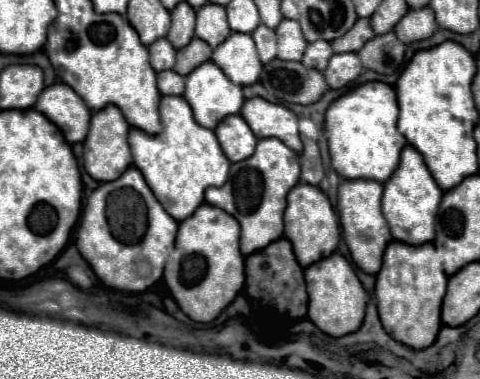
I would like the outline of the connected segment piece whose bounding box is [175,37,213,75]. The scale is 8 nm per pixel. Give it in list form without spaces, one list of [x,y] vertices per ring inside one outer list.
[[[193,37],[187,47],[183,47],[183,49],[177,51],[175,71],[179,75],[187,75],[187,73],[191,73],[191,69],[199,67],[203,61],[209,61],[211,59],[211,53],[213,51],[211,51],[211,47],[205,41]]]

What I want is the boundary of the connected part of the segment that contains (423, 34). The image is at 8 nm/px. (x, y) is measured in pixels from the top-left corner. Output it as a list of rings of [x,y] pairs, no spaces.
[[[421,7],[421,9],[409,9],[403,19],[395,25],[395,33],[403,43],[413,43],[427,39],[435,33],[435,15],[431,13],[431,7]]]

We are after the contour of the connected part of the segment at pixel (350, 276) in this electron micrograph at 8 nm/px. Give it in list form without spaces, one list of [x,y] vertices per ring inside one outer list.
[[[337,247],[333,255],[309,265],[305,269],[305,281],[307,281],[307,293],[309,293],[309,319],[327,335],[341,337],[347,333],[353,333],[359,329],[363,317],[365,317],[365,289],[361,281],[357,279],[353,267],[349,261],[337,253]]]

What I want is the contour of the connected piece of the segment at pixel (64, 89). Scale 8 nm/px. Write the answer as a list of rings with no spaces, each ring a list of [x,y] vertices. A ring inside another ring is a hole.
[[[59,81],[45,87],[39,95],[39,101],[35,103],[35,109],[43,113],[49,121],[59,125],[69,143],[85,139],[91,109],[69,85],[63,85]]]

